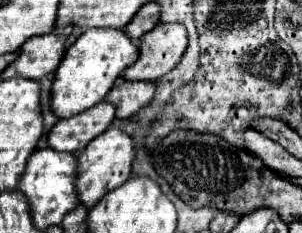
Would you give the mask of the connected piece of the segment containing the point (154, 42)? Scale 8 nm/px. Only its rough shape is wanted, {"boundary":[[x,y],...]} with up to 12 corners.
{"boundary":[[158,23],[122,77],[156,81],[188,47],[186,27]]}

